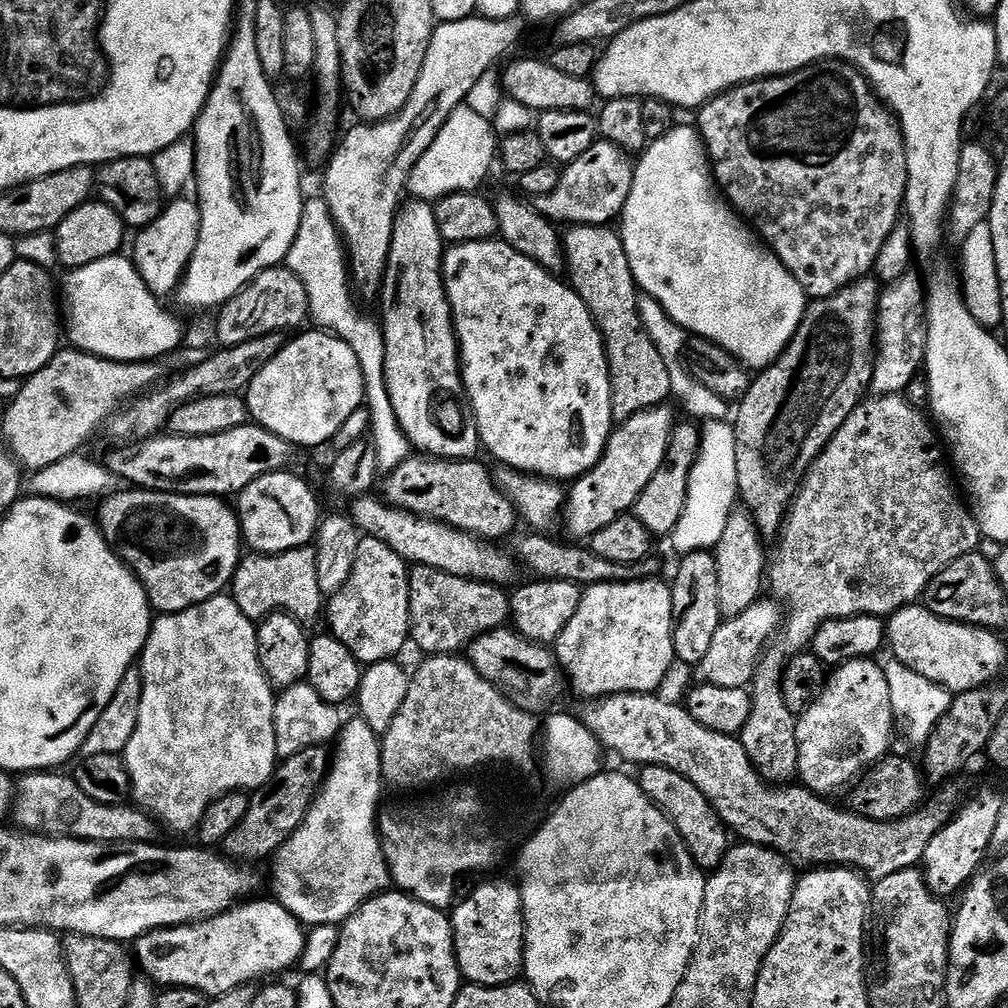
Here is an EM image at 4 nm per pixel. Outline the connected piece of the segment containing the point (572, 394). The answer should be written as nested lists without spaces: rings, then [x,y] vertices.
[[[499,238],[479,240],[469,244],[454,244],[444,254],[444,289],[452,307],[452,321],[456,324],[456,339],[460,342],[460,362],[464,378],[464,390],[468,397],[476,428],[480,432],[483,451],[489,452],[496,460],[504,463],[508,470],[526,472],[530,476],[542,476],[545,480],[557,482],[575,481],[586,475],[603,457],[608,437],[612,435],[612,387],[608,373],[608,355],[604,349],[604,339],[582,298],[571,283],[560,281],[559,275],[548,272],[540,264],[526,258],[516,248]]]

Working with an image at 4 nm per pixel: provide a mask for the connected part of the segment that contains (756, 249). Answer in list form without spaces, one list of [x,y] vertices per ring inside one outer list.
[[[674,126],[665,136],[651,141],[645,147],[634,168],[634,182],[630,186],[630,198],[626,198],[626,206],[622,213],[623,220],[622,235],[626,258],[630,262],[630,270],[636,279],[637,289],[643,295],[653,296],[666,310],[666,314],[670,314],[670,318],[674,318],[674,322],[683,326],[685,332],[693,337],[709,340],[722,346],[749,369],[763,370],[779,358],[784,352],[784,347],[794,338],[794,334],[802,322],[804,311],[810,303],[809,297],[805,296],[802,286],[794,278],[794,274],[790,274],[790,270],[786,270],[786,266],[782,266],[782,262],[776,257],[775,252],[762,243],[759,235],[745,223],[740,213],[722,195],[708,159],[708,149],[705,148],[704,140],[695,127],[677,128]]]

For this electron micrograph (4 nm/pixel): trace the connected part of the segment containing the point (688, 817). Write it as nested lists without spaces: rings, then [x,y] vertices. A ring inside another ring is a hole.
[[[657,764],[641,767],[639,772],[640,788],[651,798],[656,807],[664,809],[664,815],[676,827],[676,833],[688,847],[688,852],[698,867],[702,870],[719,868],[730,847],[730,841],[728,841],[730,832],[714,810],[712,803],[706,798],[706,794],[702,794],[702,790],[698,790],[698,786],[694,786],[694,782],[682,778],[682,774]]]

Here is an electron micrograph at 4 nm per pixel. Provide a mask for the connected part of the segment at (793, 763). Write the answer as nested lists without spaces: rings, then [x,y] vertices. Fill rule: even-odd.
[[[900,394],[877,396],[869,399],[865,404],[863,402],[857,403],[849,411],[846,422],[838,425],[836,432],[824,447],[823,452],[816,457],[812,467],[804,475],[804,479],[800,481],[800,488],[796,491],[796,497],[792,500],[788,515],[784,517],[784,526],[780,529],[778,537],[780,545],[776,548],[776,557],[773,560],[771,557],[770,567],[766,572],[767,579],[770,581],[770,588],[776,591],[774,593],[775,599],[780,602],[784,602],[784,599],[786,599],[789,606],[792,607],[792,613],[790,611],[787,613],[774,642],[768,644],[766,651],[760,657],[758,665],[756,665],[756,672],[753,674],[750,683],[752,694],[750,718],[746,718],[746,726],[738,733],[738,739],[740,745],[746,750],[750,762],[756,767],[761,777],[776,786],[783,785],[785,782],[795,781],[798,776],[798,738],[796,737],[798,716],[797,713],[791,712],[786,706],[786,698],[784,697],[784,670],[788,667],[792,657],[799,656],[801,652],[811,645],[816,631],[828,620],[848,620],[852,616],[888,618],[898,609],[907,608],[909,604],[917,603],[923,597],[928,583],[939,572],[946,570],[946,566],[950,566],[950,562],[977,551],[981,547],[980,544],[982,544],[980,525],[976,523],[975,515],[970,511],[969,505],[965,501],[964,504],[960,501],[960,496],[956,493],[955,486],[952,485],[953,473],[946,463],[945,449],[942,447],[938,436],[938,441],[936,441],[936,436],[932,433],[933,425],[930,423],[929,417],[927,415],[924,417],[925,413],[921,409],[909,404],[907,399]]]

